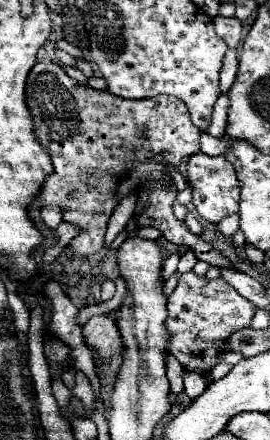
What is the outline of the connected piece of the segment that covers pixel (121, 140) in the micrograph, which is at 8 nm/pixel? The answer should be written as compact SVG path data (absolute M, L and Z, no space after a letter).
M35 63L27 77L27 89L25 89L25 103L33 115L33 129L37 141L47 149L53 173L45 177L39 193L35 199L41 201L43 207L47 205L59 205L63 221L75 225L79 229L77 237L74 237L69 246L73 255L89 257L97 253L103 247L105 231L111 219L111 213L117 209L121 199L129 193L141 193L141 189L149 191L149 203L145 205L143 213L137 219L139 227L151 225L157 227L167 241L175 245L187 245L195 249L197 259L207 261L211 265L219 267L233 267L217 249L213 249L209 243L201 241L199 235L193 235L183 221L177 221L173 215L173 203L177 199L177 187L171 179L171 169L179 169L181 161L191 157L199 151L199 129L191 123L187 105L181 99L175 99L171 95L157 95L151 99L119 99L117 95L111 95L109 91L97 91L93 87L85 87L71 79L57 63Z

